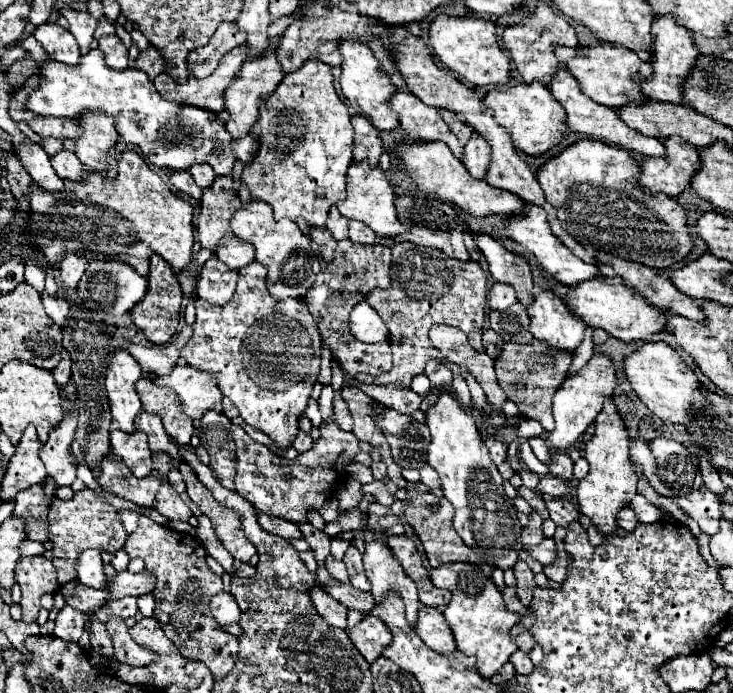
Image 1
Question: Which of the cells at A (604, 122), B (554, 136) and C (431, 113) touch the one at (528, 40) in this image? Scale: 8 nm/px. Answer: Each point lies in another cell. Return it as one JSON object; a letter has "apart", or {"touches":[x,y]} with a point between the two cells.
{"A":{"touches":[555,73]},"B":{"touches":[537,80]},"C":"apart"}

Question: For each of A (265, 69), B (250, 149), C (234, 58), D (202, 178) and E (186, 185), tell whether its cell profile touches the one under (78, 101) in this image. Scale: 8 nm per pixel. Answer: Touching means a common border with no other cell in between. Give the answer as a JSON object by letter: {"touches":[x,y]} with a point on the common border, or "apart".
{"A":{"touches":[227,130]},"B":{"touches":[232,149]},"C":{"touches":[201,107]},"D":{"touches":[206,165]},"E":{"touches":[180,170]}}

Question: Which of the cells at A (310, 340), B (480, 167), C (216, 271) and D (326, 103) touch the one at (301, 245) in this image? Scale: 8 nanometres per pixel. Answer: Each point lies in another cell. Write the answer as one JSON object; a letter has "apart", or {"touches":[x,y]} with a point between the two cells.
{"A":{"touches":[267,288]},"B":"apart","C":"apart","D":{"touches":[272,210]}}

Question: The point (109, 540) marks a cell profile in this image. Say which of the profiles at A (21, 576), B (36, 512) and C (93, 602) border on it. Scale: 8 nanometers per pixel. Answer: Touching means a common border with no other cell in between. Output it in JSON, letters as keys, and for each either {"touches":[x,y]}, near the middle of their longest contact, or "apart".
{"A":{"touches":[56,572]},"B":{"touches":[46,519]},"C":{"touches":[69,581]}}

